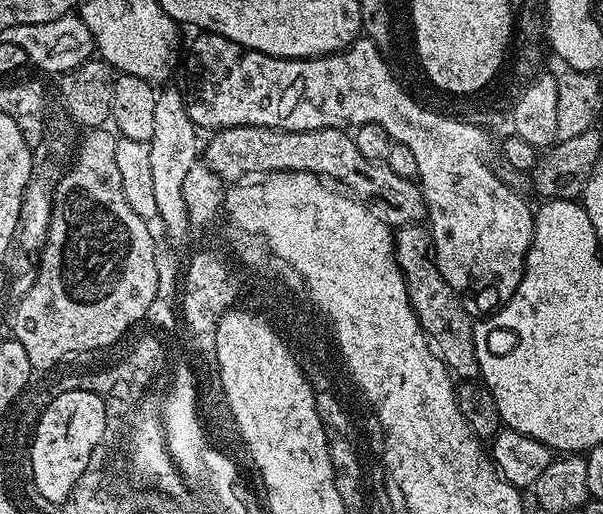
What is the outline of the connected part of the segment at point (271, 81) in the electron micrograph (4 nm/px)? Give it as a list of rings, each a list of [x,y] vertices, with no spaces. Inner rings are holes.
[[[199,33],[199,36],[191,43],[191,56],[186,56],[185,67],[191,70],[191,92],[186,92],[187,108],[189,109],[189,117],[195,122],[196,127],[200,129],[222,129],[224,127],[278,127],[280,131],[312,131],[313,129],[321,129],[322,127],[337,127],[340,129],[359,128],[366,123],[375,122],[381,125],[388,133],[392,141],[401,145],[409,145],[409,149],[413,149],[413,157],[417,157],[417,176],[418,182],[423,189],[423,196],[427,202],[426,222],[429,224],[431,232],[431,246],[435,257],[435,264],[439,266],[439,272],[445,277],[445,281],[453,288],[454,291],[467,295],[492,295],[493,298],[499,299],[463,299],[463,307],[473,317],[487,317],[499,310],[500,301],[506,301],[513,297],[513,293],[517,289],[517,285],[523,280],[523,267],[527,264],[527,254],[531,248],[533,241],[533,229],[535,228],[535,217],[533,207],[530,207],[524,196],[515,192],[508,185],[506,178],[501,174],[498,175],[485,160],[479,156],[479,151],[483,151],[487,147],[489,141],[488,132],[482,134],[479,131],[471,130],[471,127],[462,127],[457,123],[449,123],[439,120],[436,115],[428,115],[425,111],[419,110],[419,106],[408,102],[405,93],[399,92],[401,85],[395,79],[392,71],[392,64],[387,61],[380,47],[369,38],[360,37],[346,47],[343,51],[337,51],[333,55],[321,55],[318,59],[279,59],[274,53],[265,53],[266,50],[248,51],[242,47],[237,41],[229,41],[223,35],[213,35],[210,33]]]

